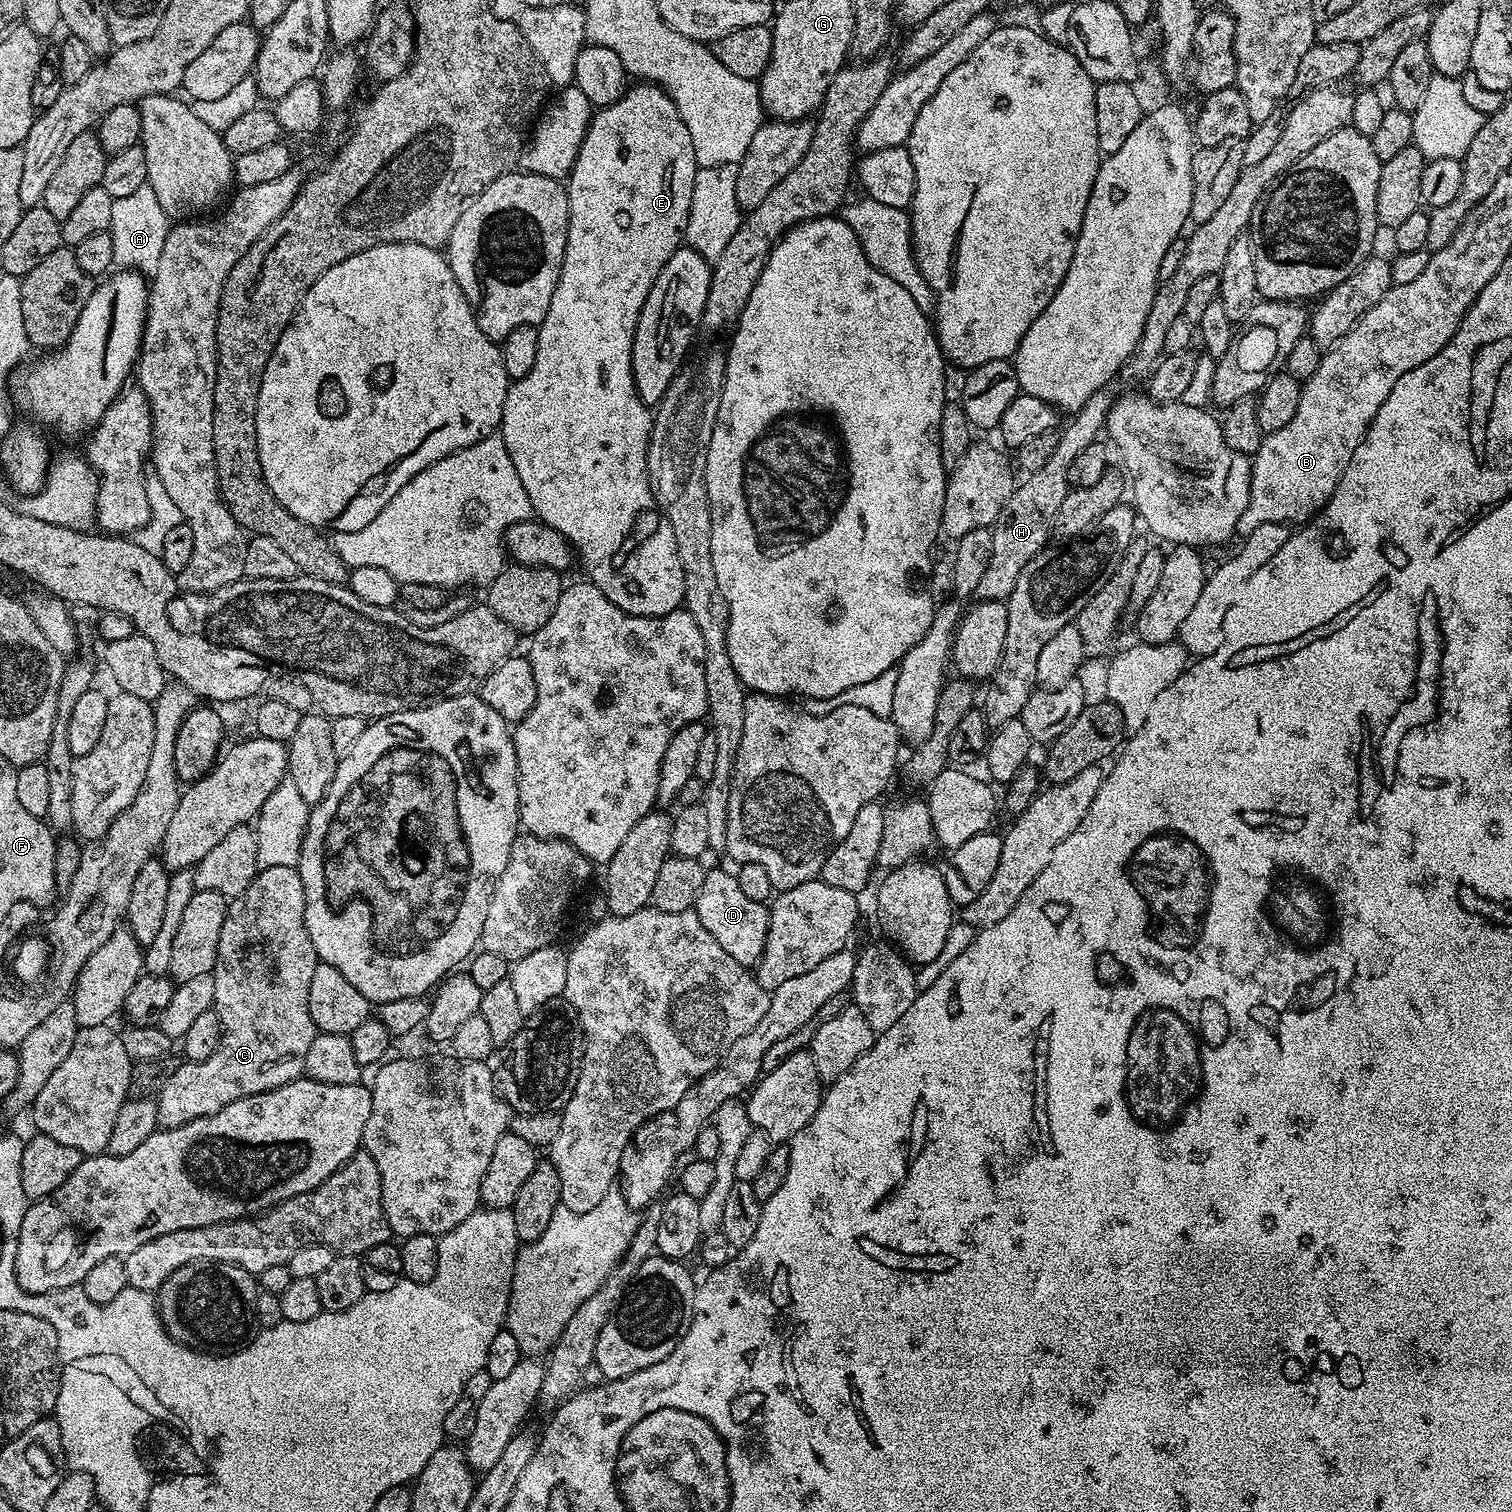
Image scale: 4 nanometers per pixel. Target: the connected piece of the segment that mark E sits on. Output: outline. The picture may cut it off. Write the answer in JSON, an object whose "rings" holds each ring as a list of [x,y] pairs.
{"rings":[[[633,83],[620,100],[593,111],[592,120],[578,150],[578,158],[566,177],[570,206],[566,254],[554,298],[550,298],[550,310],[546,310],[546,318],[538,326],[538,359],[534,361],[534,370],[530,370],[526,378],[509,383],[498,429],[499,435],[503,436],[506,442],[506,450],[510,450],[510,462],[514,462],[518,478],[522,478],[522,486],[530,498],[535,519],[549,524],[563,534],[572,545],[578,564],[588,571],[587,579],[596,584],[598,590],[602,590],[602,594],[606,594],[606,598],[614,602],[614,606],[635,616],[665,616],[677,611],[684,603],[684,571],[678,558],[678,542],[674,542],[674,530],[670,530],[670,522],[657,506],[652,484],[648,480],[648,440],[652,436],[653,413],[649,405],[644,404],[636,393],[632,373],[632,347],[634,330],[638,326],[638,314],[642,314],[648,292],[654,286],[658,274],[662,274],[662,266],[670,262],[670,254],[682,247],[697,167],[694,142],[690,142],[690,130],[686,130],[686,122],[682,122],[678,106],[674,106],[674,102],[660,85]]]}

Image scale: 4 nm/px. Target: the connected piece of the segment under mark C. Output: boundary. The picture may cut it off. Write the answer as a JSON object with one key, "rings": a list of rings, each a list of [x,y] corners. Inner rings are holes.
{"rings":[[[290,866],[259,869],[250,886],[229,899],[226,922],[222,922],[222,935],[218,938],[218,958],[211,974],[216,999],[214,1011],[220,1019],[218,1050],[202,1062],[181,1063],[170,1082],[162,1086],[159,1096],[155,1097],[161,1129],[177,1128],[194,1118],[213,1116],[230,1106],[230,1102],[301,1079],[306,1053],[318,1031],[314,1018],[310,1018],[308,1005],[308,987],[317,963],[314,942],[310,942],[306,930],[306,890],[299,871]]]}

